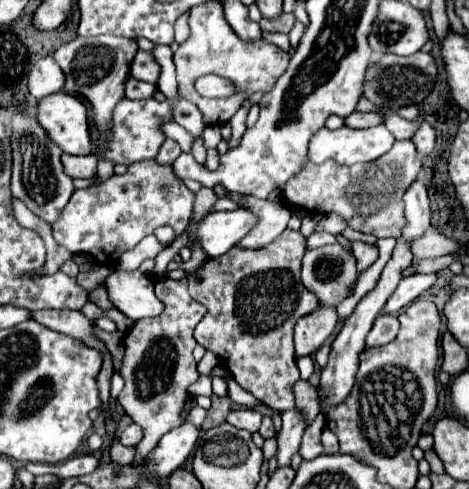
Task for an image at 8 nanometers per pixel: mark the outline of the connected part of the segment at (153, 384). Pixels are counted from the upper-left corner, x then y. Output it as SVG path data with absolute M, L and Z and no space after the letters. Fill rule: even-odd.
M164 277L156 281L154 291L160 301L164 301L166 309L156 319L142 319L136 321L124 335L124 361L120 375L126 381L118 403L130 415L134 423L138 423L144 431L142 441L136 445L136 459L134 463L144 463L148 451L156 447L162 435L182 423L180 409L186 401L186 389L192 385L200 373L198 365L192 357L192 349L196 347L194 327L206 315L206 307L194 301L188 293L188 279L174 281Z

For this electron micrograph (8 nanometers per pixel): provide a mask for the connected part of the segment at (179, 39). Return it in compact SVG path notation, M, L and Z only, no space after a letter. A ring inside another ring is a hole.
M184 13L180 19L178 19L178 23L176 23L176 43L184 43L186 39L188 39L188 21L186 21L186 17L188 17L188 13Z

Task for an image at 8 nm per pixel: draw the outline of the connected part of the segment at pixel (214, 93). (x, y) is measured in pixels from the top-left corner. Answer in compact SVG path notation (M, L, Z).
M206 75L195 83L196 90L204 97L228 97L234 93L234 85L228 79L219 76Z

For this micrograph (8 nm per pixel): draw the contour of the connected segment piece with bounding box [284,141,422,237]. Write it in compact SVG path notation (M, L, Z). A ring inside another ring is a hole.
M396 141L394 147L372 163L340 165L328 159L320 165L306 163L304 171L284 185L284 197L292 207L308 209L312 213L338 213L348 225L362 233L376 237L400 237L404 219L404 191L418 179L422 161L418 159L412 141Z

